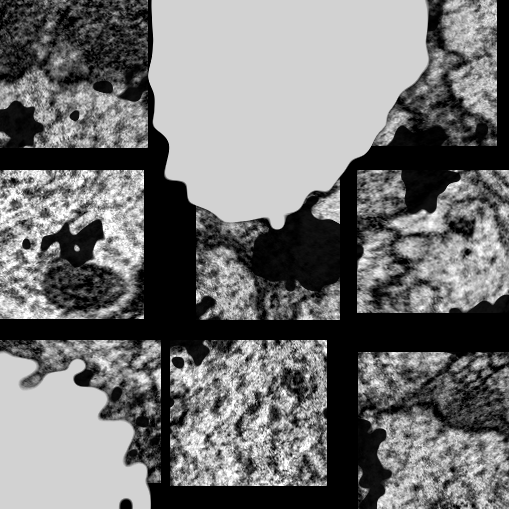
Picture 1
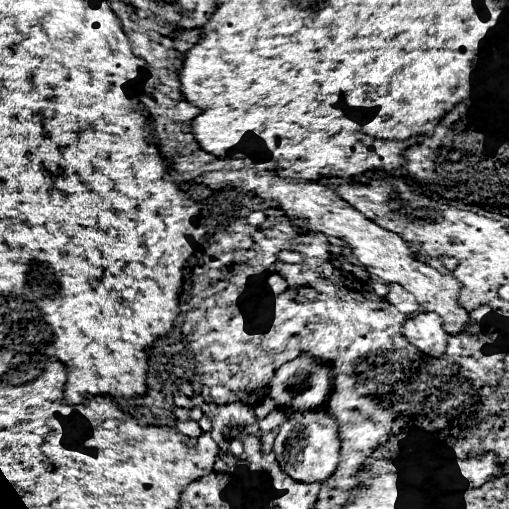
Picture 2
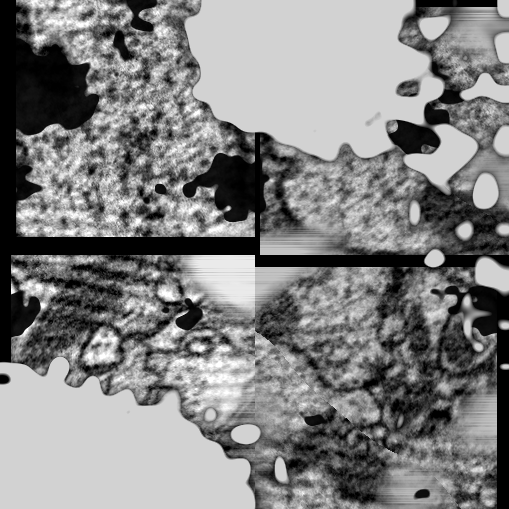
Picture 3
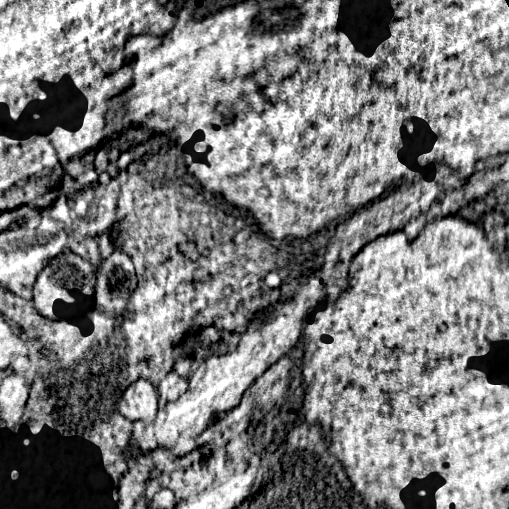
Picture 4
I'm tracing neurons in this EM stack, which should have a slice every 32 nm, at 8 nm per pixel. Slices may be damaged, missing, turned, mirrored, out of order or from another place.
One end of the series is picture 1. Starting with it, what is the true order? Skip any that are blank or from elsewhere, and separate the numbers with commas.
1, 3, 2, 4

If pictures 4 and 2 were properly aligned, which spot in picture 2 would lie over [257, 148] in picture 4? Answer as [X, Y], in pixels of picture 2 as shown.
[136, 275]

